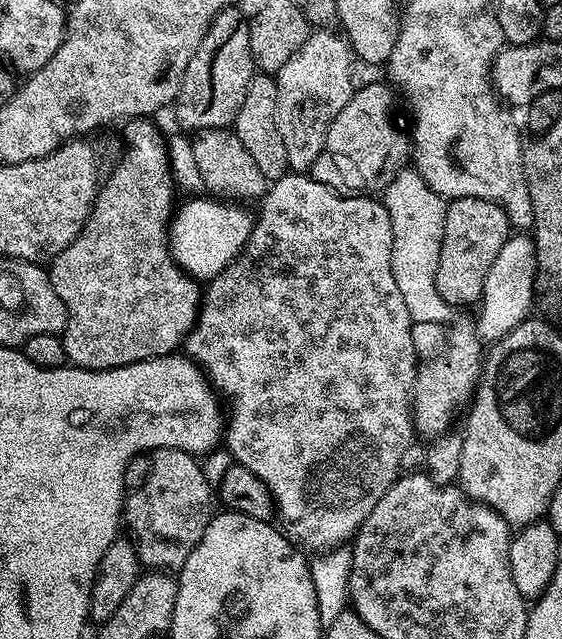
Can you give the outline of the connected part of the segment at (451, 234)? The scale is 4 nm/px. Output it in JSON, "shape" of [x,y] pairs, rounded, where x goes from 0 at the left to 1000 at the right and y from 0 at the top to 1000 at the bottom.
{"shape":[[[852,308],[804,313],[792,326],[788,390],[781,396],[781,421],[774,427],[774,452],[781,452],[781,465],[808,484],[840,482],[854,469],[859,440],[867,440],[881,401],[888,390],[895,390],[895,377],[902,377],[907,366],[902,333],[886,318]]]}

